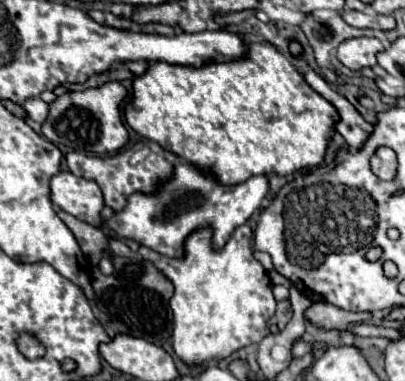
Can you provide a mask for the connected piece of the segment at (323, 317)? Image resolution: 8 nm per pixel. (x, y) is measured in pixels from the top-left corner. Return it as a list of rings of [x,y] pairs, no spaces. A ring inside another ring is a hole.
[[[317,302],[313,306],[309,306],[303,312],[305,320],[311,322],[315,328],[319,330],[347,330],[347,326],[351,324],[369,324],[371,322],[371,314],[369,312],[345,312],[329,302]]]

